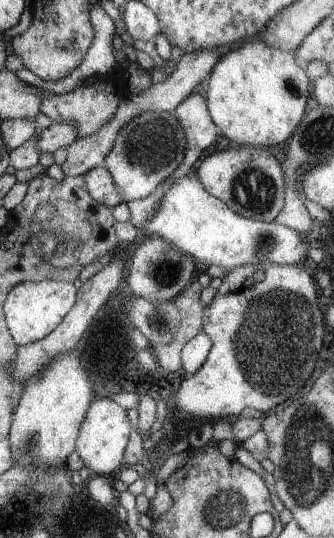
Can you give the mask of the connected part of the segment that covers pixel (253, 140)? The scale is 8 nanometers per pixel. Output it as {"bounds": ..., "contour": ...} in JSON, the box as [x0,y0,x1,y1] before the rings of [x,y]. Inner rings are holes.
{"bounds":[205,39,312,147],"contour":[[[251,39],[243,45],[235,45],[213,66],[209,74],[209,87],[205,93],[208,111],[217,127],[221,128],[222,135],[235,141],[238,145],[265,147],[283,143],[296,133],[307,107],[307,99],[311,93],[312,82],[309,80],[304,68],[296,62],[294,52],[279,51],[269,47],[261,39]]]}

